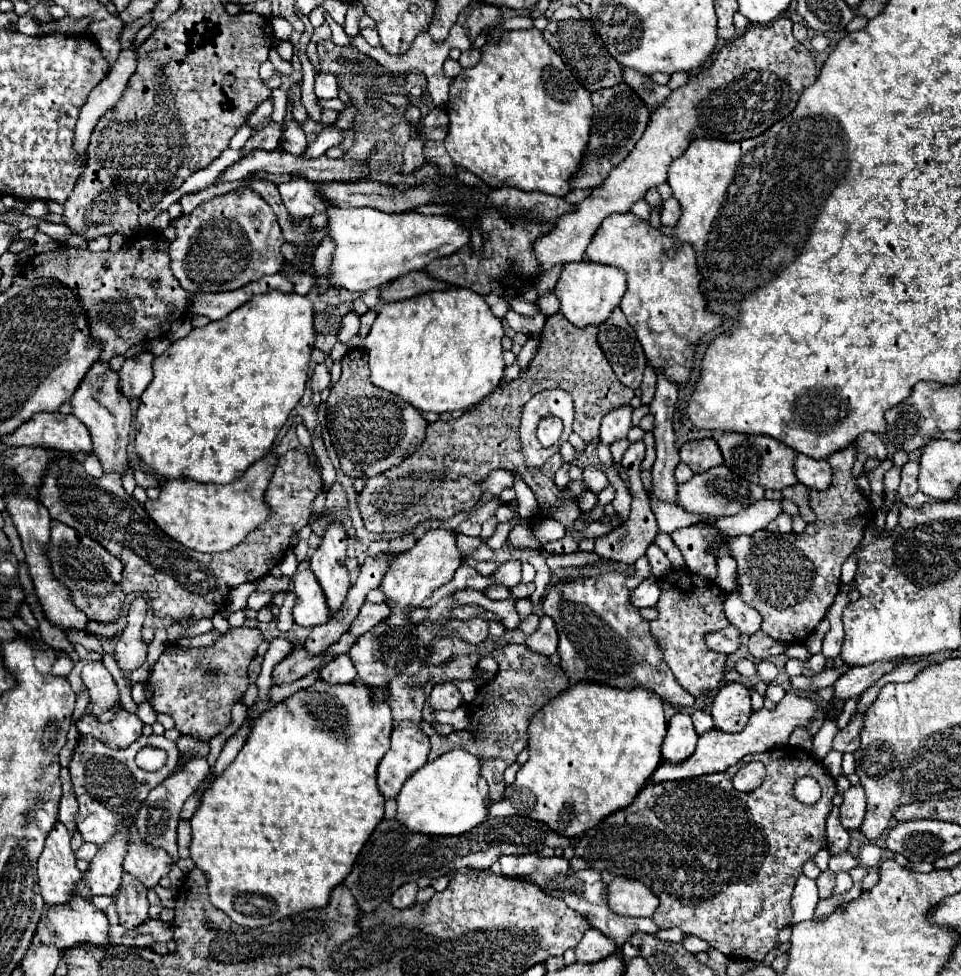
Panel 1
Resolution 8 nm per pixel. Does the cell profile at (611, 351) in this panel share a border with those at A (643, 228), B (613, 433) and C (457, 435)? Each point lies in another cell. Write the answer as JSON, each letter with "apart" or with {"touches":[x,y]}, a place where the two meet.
{"A":{"touches":[635,331]},"B":"apart","C":{"touches":[610,363]}}

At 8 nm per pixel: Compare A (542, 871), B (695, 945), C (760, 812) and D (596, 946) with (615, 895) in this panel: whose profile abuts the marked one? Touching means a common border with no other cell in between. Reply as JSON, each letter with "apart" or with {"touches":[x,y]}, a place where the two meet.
{"A":{"touches":[620,914]},"B":"apart","C":{"touches":[646,886]},"D":"apart"}

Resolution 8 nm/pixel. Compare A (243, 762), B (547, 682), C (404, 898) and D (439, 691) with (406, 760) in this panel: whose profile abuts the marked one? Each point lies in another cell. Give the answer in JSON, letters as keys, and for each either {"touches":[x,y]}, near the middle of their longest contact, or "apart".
{"A":{"touches":[378,765]},"B":{"touches":[428,739]},"C":"apart","D":"apart"}

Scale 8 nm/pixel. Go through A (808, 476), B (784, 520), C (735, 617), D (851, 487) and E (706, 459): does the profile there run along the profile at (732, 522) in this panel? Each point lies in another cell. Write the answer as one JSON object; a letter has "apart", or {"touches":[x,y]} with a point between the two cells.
{"A":"apart","B":{"touches":[772,519]},"C":"apart","D":{"touches":[745,534]},"E":"apart"}

